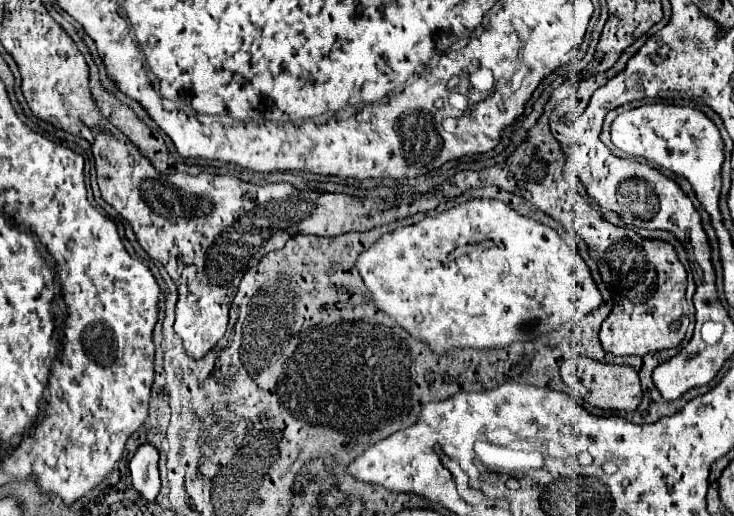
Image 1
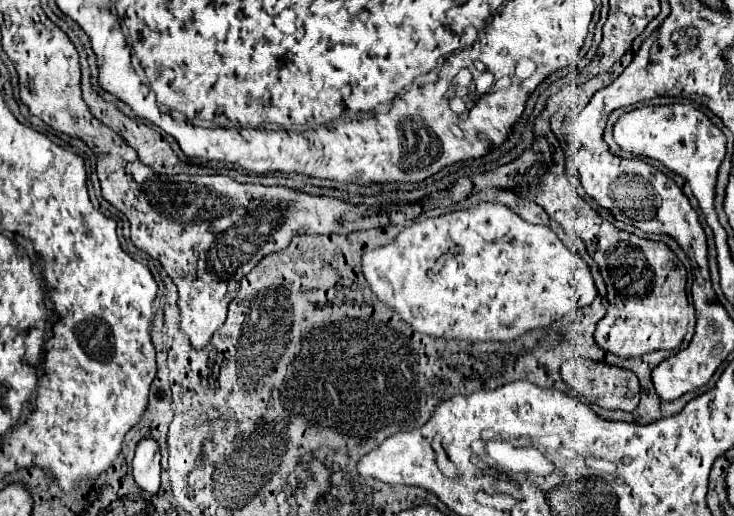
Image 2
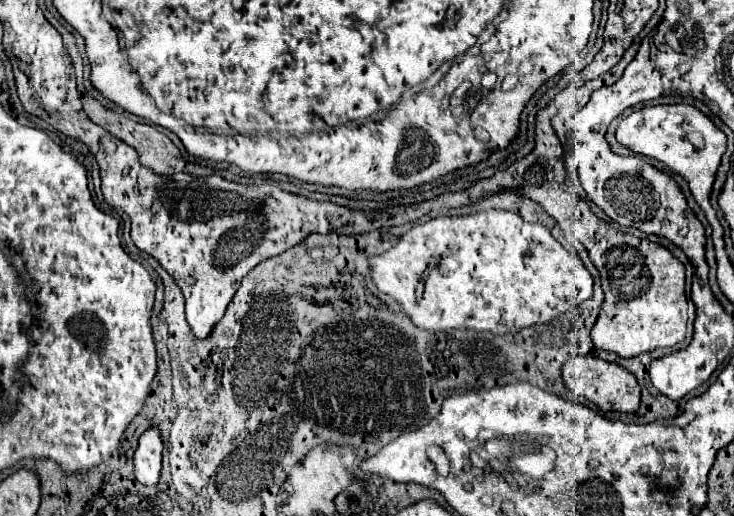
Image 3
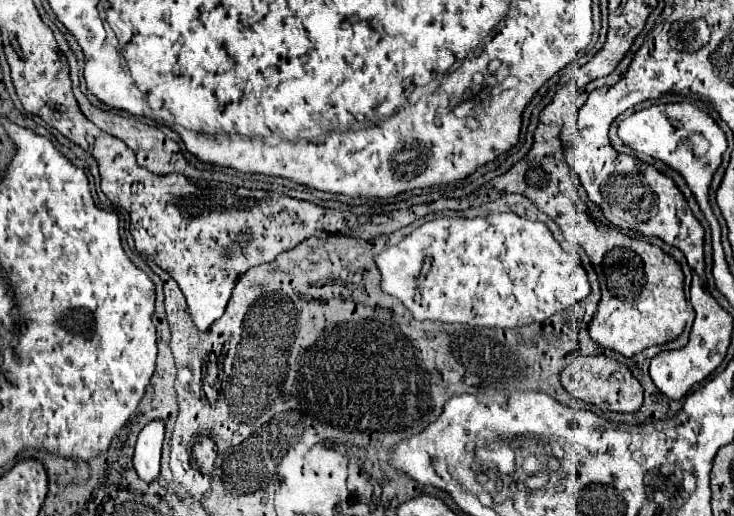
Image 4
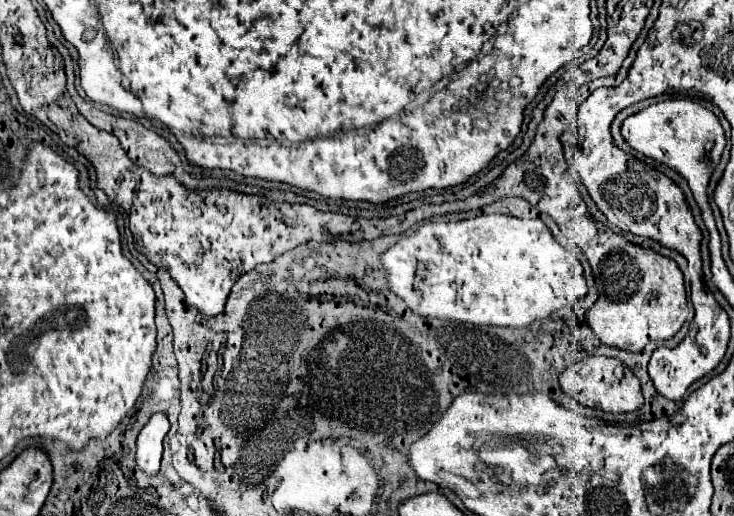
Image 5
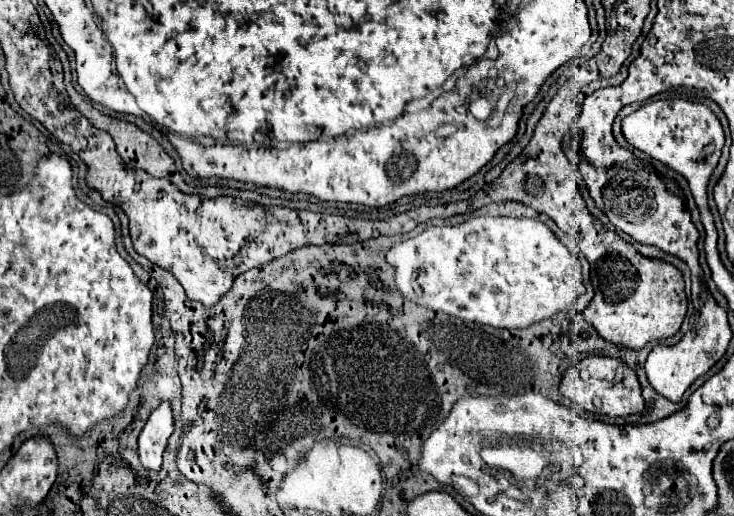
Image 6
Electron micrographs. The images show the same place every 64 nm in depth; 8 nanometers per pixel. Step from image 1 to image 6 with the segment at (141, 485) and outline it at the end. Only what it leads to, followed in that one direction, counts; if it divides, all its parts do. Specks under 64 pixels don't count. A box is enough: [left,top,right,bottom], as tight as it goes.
[138,402,174,470]

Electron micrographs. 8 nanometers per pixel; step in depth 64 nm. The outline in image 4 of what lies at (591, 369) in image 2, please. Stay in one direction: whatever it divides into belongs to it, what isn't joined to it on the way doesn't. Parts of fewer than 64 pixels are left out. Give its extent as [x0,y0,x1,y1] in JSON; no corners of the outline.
[560,356,642,412]

